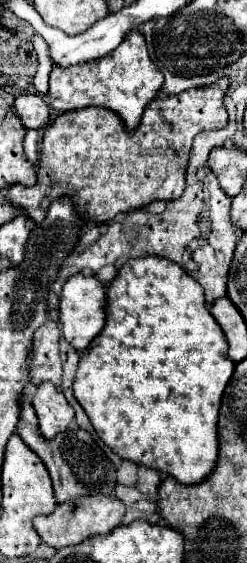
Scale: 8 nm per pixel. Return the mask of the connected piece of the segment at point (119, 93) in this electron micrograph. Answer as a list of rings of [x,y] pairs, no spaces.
[[[132,30],[114,52],[102,56],[100,60],[92,60],[90,64],[76,64],[72,68],[54,66],[50,72],[50,86],[46,100],[50,102],[48,104],[50,108],[60,112],[80,110],[86,106],[110,108],[112,112],[122,116],[128,128],[136,128],[142,120],[142,112],[146,104],[162,88],[162,82],[164,82],[164,74],[150,60],[144,36],[138,30]]]

